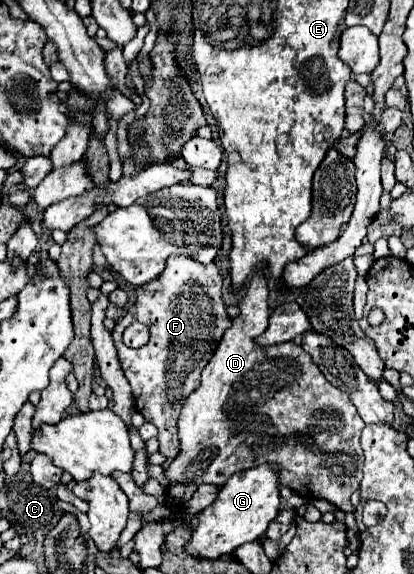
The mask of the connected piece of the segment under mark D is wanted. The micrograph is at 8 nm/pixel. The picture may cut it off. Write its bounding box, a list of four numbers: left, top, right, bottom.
[166,274,364,512]

